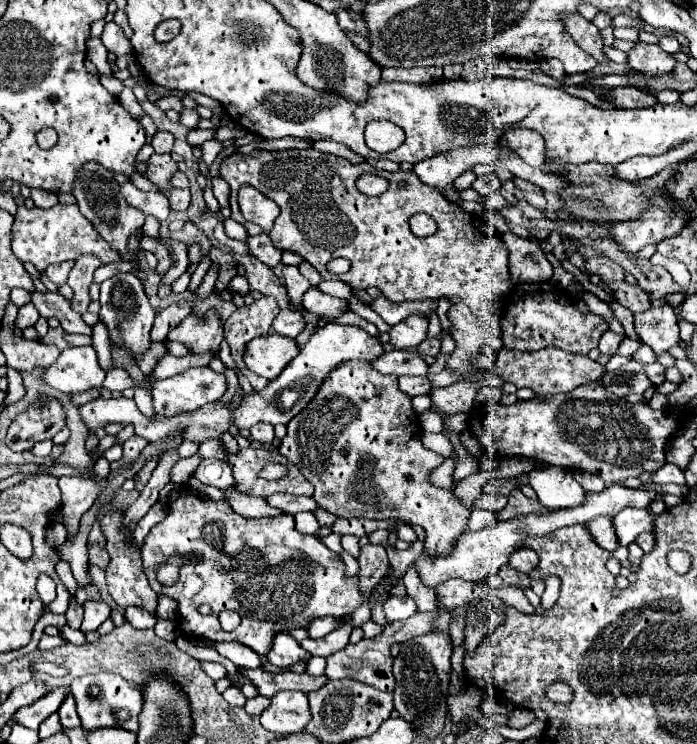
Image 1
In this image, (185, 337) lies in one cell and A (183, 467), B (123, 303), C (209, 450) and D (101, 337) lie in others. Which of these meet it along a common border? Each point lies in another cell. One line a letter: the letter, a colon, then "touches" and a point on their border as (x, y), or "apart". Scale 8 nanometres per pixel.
A: apart
B: apart
C: apart
D: apart

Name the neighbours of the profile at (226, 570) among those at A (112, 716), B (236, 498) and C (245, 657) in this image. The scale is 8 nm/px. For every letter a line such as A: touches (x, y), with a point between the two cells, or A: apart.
A: apart
B: touches (252, 517)
C: touches (241, 644)

